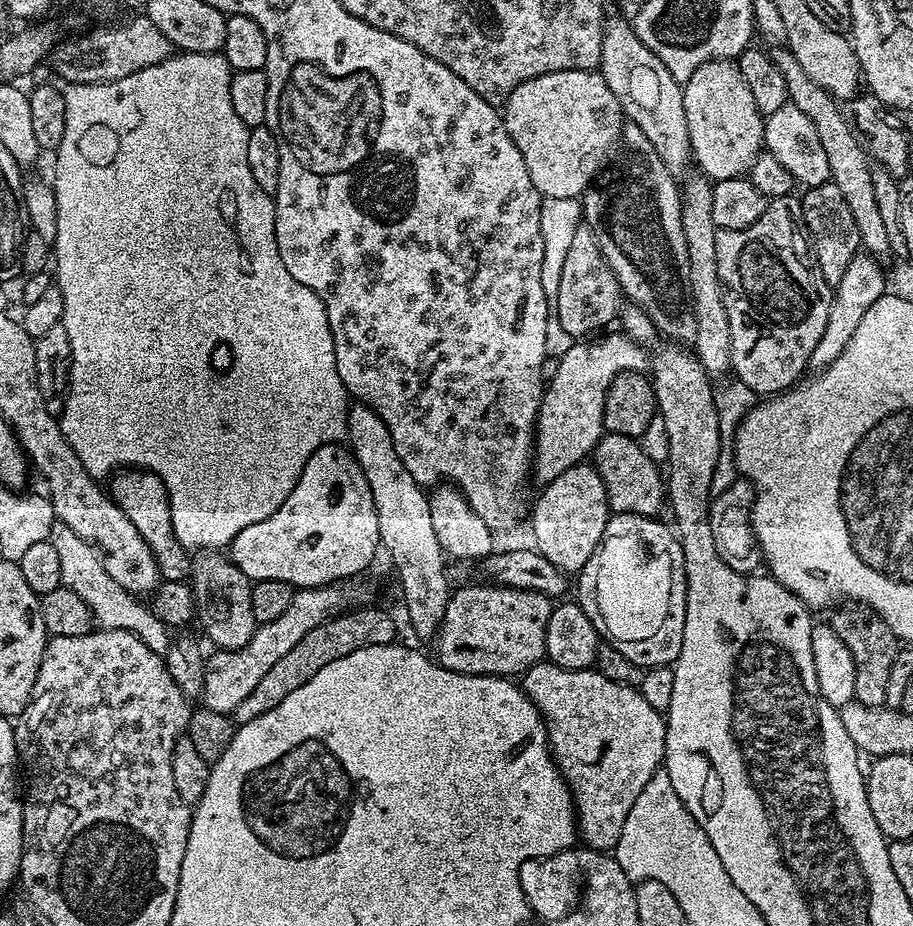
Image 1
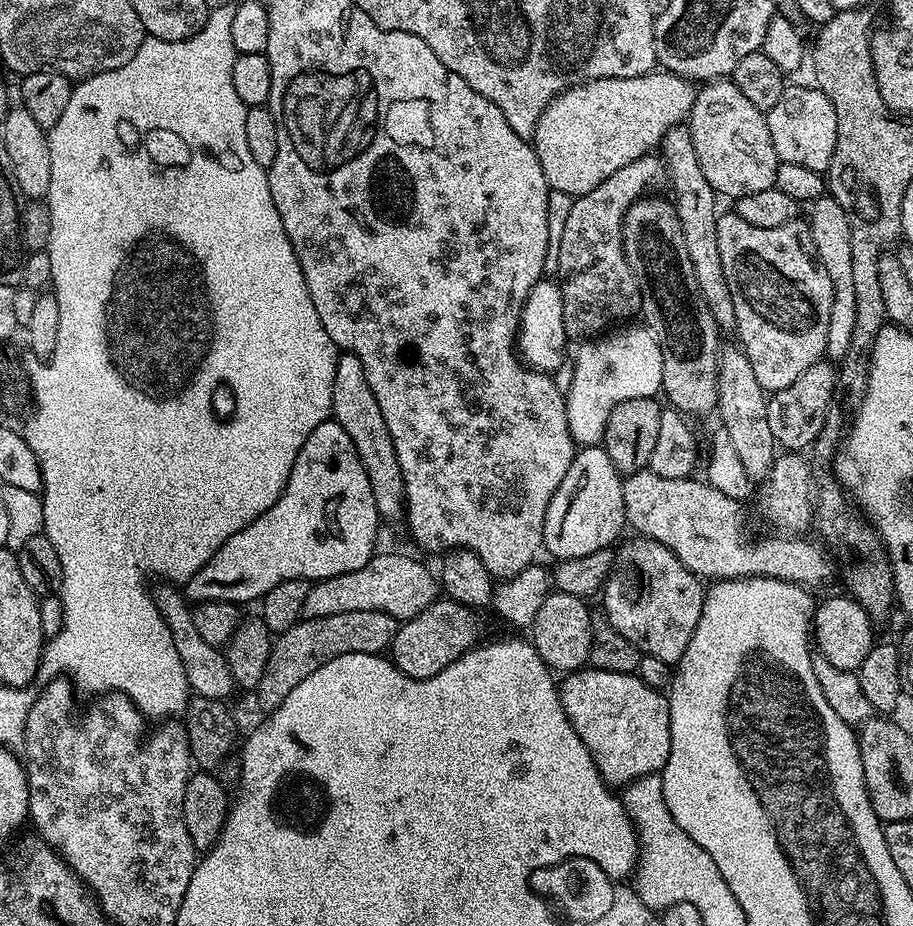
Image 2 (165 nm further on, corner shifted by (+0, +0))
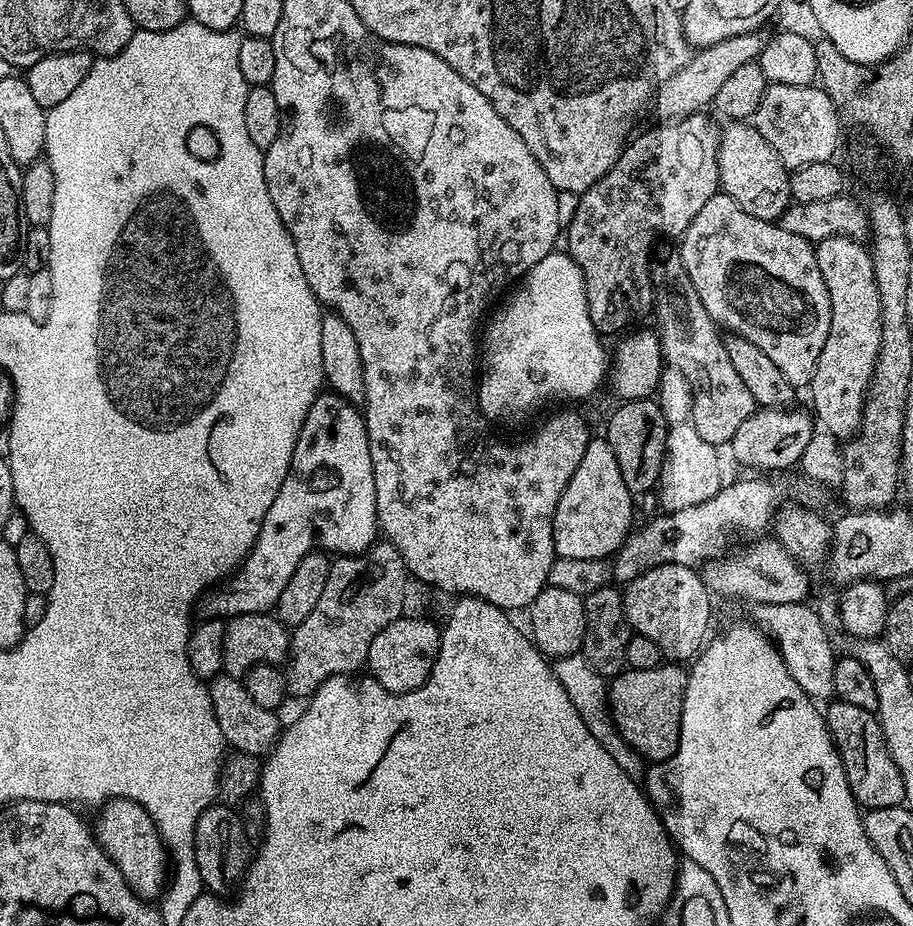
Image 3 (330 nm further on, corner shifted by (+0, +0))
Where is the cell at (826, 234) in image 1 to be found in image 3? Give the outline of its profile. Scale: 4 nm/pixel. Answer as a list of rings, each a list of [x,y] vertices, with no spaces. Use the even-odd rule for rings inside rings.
[[[835,236],[826,238],[822,243],[815,245],[816,257],[818,258],[818,270],[822,270],[822,282],[826,282],[826,290],[830,294],[830,334],[826,338],[826,346],[822,346],[822,354],[818,354],[818,366],[810,385],[812,392],[812,404],[815,419],[823,431],[837,438],[851,438],[860,430],[860,420],[864,416],[864,397],[868,394],[868,387],[874,374],[874,366],[878,362],[880,343],[882,342],[882,302],[878,294],[878,282],[874,282],[874,262],[871,251],[861,241],[851,240],[849,236]]]

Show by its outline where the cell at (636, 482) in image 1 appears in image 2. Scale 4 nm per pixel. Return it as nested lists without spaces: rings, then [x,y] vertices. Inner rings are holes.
[[[651,470],[635,472],[624,476],[624,518],[629,525],[637,528],[639,535],[666,546],[695,574],[708,582],[717,580],[741,580],[747,576],[765,576],[801,585],[809,590],[815,584],[824,584],[834,572],[834,561],[828,555],[823,543],[815,539],[804,540],[800,534],[772,534],[776,536],[750,536],[748,524],[744,521],[745,505],[739,500],[728,498],[710,483],[697,478],[662,478]]]

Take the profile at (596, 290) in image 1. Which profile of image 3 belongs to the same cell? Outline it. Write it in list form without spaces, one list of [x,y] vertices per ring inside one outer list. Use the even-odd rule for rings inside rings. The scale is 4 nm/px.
[[[695,112],[693,116],[687,116],[686,118],[682,118],[681,120],[670,120],[667,122],[657,123],[657,128],[652,128],[649,132],[644,132],[641,136],[633,135],[631,139],[625,143],[624,150],[621,152],[620,156],[614,162],[614,166],[608,171],[605,176],[602,178],[598,178],[598,182],[594,182],[594,186],[590,186],[590,190],[586,190],[585,192],[579,193],[580,201],[578,202],[578,206],[574,210],[574,218],[572,221],[566,225],[566,240],[568,236],[568,245],[566,245],[566,251],[569,256],[572,257],[572,261],[580,267],[582,270],[582,278],[584,279],[584,285],[586,286],[586,298],[588,299],[588,309],[590,310],[590,322],[594,322],[594,326],[596,327],[596,331],[601,334],[607,334],[607,332],[620,332],[623,333],[625,330],[631,329],[633,326],[631,324],[636,324],[639,320],[644,320],[653,315],[654,312],[654,297],[652,294],[652,253],[654,249],[657,247],[658,241],[661,238],[672,238],[668,236],[673,236],[673,238],[679,238],[684,235],[685,230],[690,226],[690,222],[694,222],[694,217],[698,215],[698,210],[702,210],[702,206],[706,206],[706,202],[710,202],[710,198],[714,198],[714,194],[718,191],[721,191],[720,187],[720,170],[718,168],[718,150],[720,149],[720,133],[721,129],[719,127],[716,128],[716,124],[714,121],[708,117],[708,114],[704,112]]]

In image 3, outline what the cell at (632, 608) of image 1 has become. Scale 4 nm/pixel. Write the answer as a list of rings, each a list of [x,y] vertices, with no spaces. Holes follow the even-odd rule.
[[[663,564],[654,570],[646,570],[646,574],[642,574],[637,580],[633,580],[623,589],[623,593],[626,618],[633,633],[654,641],[658,645],[658,650],[662,650],[665,661],[688,662],[700,655],[710,636],[708,627],[712,624],[713,597],[704,584],[703,575],[696,568],[687,568],[677,564]]]

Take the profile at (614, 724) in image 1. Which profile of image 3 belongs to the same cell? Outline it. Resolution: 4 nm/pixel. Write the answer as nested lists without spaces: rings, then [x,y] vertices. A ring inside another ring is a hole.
[[[665,662],[654,670],[628,668],[611,681],[608,708],[616,729],[631,748],[649,761],[669,760],[678,750],[687,682],[687,671],[676,662]]]

